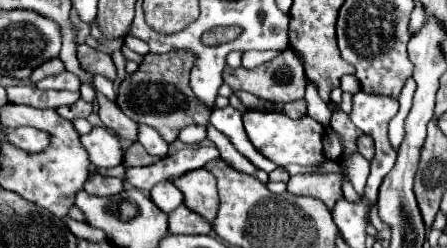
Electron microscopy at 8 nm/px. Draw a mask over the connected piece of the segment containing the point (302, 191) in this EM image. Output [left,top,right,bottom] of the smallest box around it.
[287,173,341,209]

